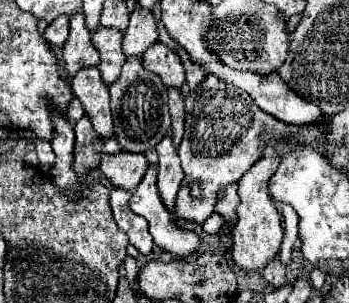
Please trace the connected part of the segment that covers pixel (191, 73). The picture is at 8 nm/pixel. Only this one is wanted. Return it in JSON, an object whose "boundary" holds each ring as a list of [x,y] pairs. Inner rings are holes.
{"boundary":[[[178,48],[176,54],[180,56],[182,66],[184,66],[184,70],[186,70],[186,82],[188,82],[188,86],[194,90],[194,88],[196,88],[196,86],[206,78],[206,72],[202,72],[202,68],[198,68],[198,64],[192,62],[190,56],[188,56],[182,48]]]}

